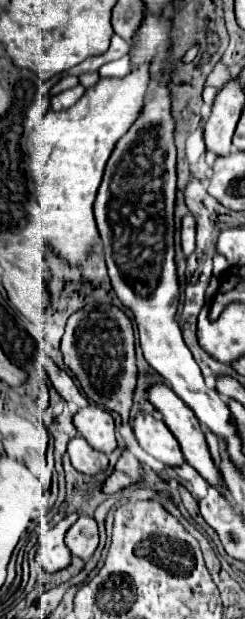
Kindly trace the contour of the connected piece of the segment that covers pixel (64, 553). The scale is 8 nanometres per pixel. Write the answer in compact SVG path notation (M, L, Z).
M73 512L41 536L39 548L37 548L37 560L47 572L57 572L71 564L71 552L65 544L65 532L71 528L71 524L77 518L79 518L79 512Z

